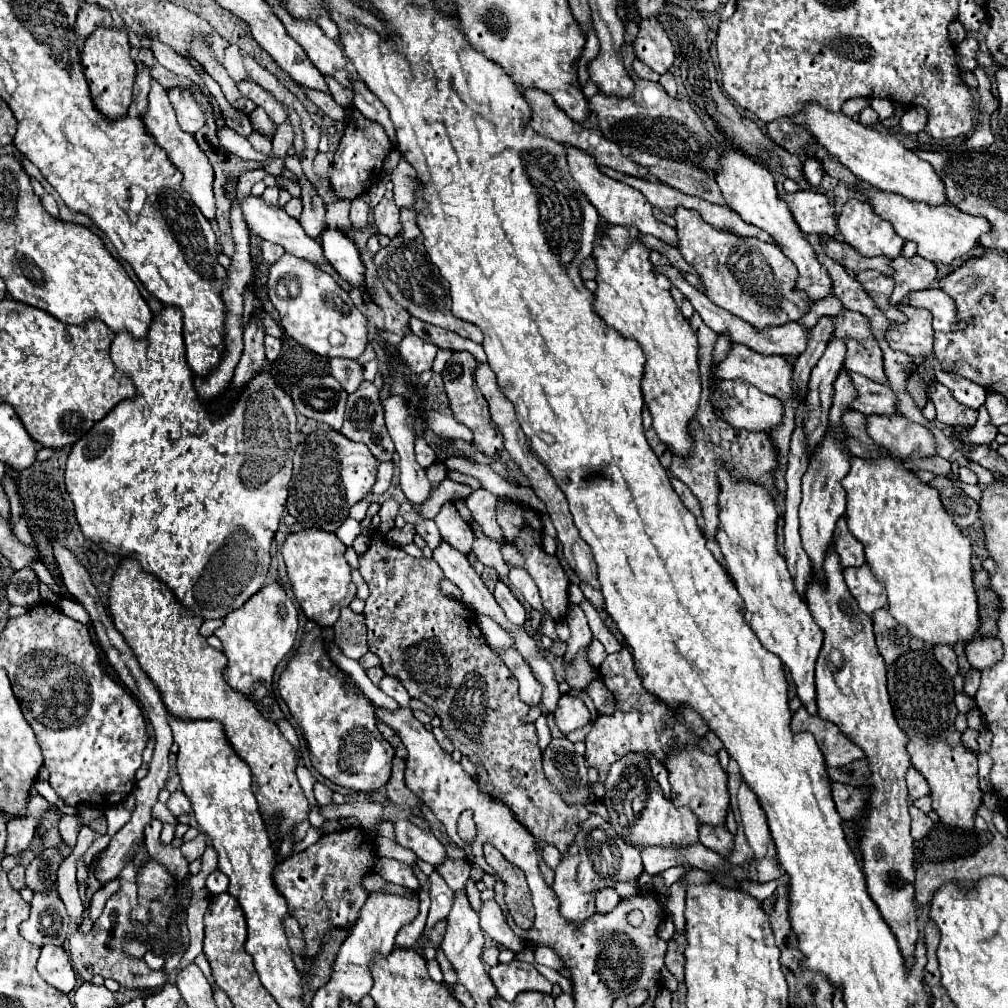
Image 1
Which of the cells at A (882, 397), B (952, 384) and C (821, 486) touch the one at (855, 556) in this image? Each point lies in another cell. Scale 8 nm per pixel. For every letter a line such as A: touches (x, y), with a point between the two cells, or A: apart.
A: apart
B: apart
C: touches (834, 529)

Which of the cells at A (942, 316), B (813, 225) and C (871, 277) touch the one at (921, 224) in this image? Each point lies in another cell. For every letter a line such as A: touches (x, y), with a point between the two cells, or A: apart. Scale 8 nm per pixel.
A: apart
B: apart
C: apart

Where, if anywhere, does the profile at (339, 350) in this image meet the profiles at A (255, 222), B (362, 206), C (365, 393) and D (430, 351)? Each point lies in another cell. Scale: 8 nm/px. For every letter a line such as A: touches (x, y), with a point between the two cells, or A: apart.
A: touches (302, 258)
B: apart
C: apart
D: apart

